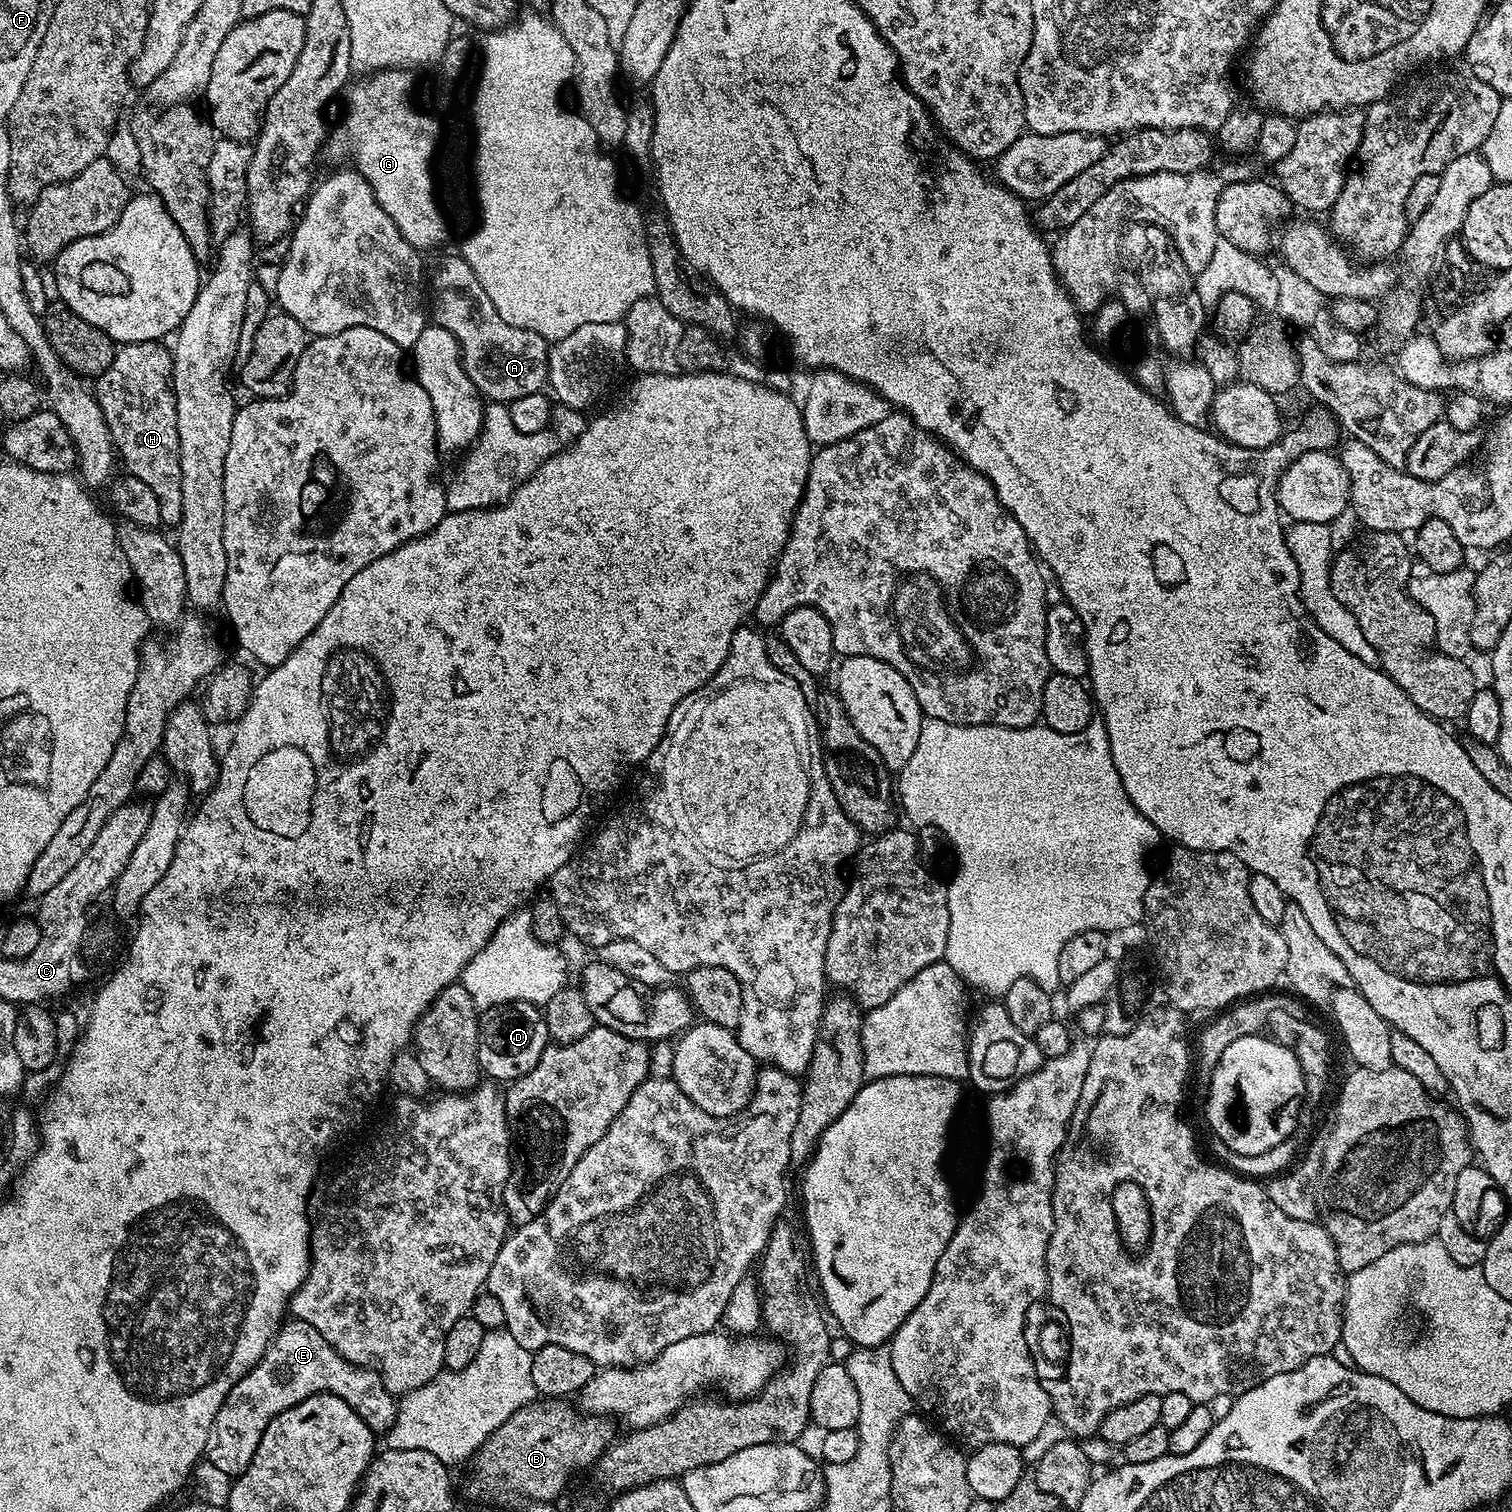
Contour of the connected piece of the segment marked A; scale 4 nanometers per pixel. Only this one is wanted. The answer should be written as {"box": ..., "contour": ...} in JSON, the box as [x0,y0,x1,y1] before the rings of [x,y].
{"box":[428,254,549,404],"contour":[[[456,254],[446,259],[433,274],[431,271],[428,284],[431,288],[428,296],[431,321],[454,334],[460,346],[460,361],[466,370],[466,376],[474,383],[483,399],[491,403],[509,404],[518,398],[541,391],[547,385],[549,341],[532,330],[510,326],[501,318],[482,282],[478,281],[478,276],[461,255]]]}

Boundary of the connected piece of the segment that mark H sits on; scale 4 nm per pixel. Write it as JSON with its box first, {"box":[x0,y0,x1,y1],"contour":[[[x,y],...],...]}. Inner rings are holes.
{"box":[94,340,182,525],"contour":[[[160,340],[121,343],[115,349],[109,368],[94,380],[94,395],[100,403],[106,426],[112,435],[112,442],[119,459],[124,460],[127,475],[138,478],[154,490],[158,498],[161,525],[179,525],[182,518],[182,466],[178,446],[178,410],[176,395],[172,389],[172,348]]]}

